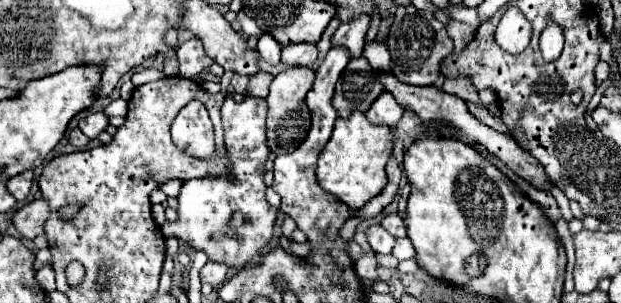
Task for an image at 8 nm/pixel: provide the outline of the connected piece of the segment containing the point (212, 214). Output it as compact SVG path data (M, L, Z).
M231 95L225 97L225 103L221 107L223 117L223 131L225 131L225 149L227 157L231 161L229 177L201 177L185 181L179 193L179 219L175 223L165 223L161 227L165 237L177 237L185 243L189 243L197 251L205 251L211 261L233 265L241 269L251 261L251 257L263 249L265 243L273 237L273 225L277 217L277 209L271 207L265 199L265 163L269 157L269 147L265 139L265 117L267 117L267 101L259 97L245 97L241 103L235 103Z

